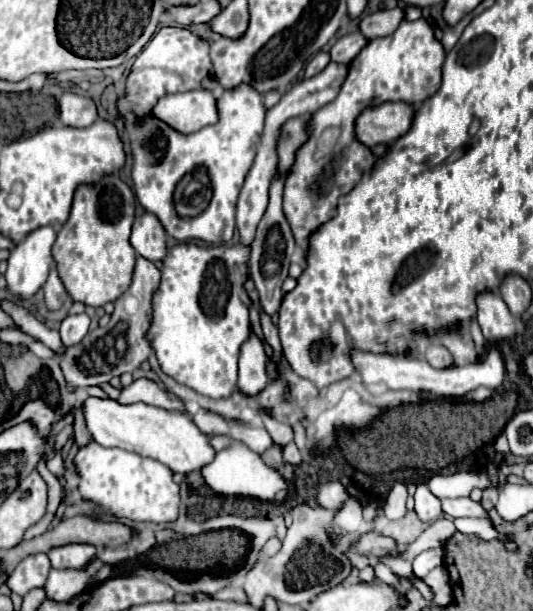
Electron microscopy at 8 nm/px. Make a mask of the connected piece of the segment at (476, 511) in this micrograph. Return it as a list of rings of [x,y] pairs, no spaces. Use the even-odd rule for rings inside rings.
[[[459,497],[459,499],[443,499],[443,511],[451,517],[477,517],[477,519],[489,519],[489,513],[483,509],[479,501],[473,501],[471,497]]]

